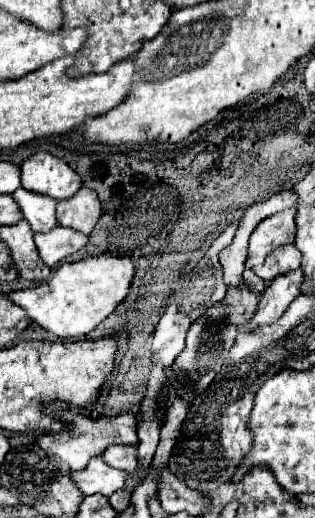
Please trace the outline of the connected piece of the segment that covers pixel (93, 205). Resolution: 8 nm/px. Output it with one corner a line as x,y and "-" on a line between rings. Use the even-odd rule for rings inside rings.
82,187
82,191
78,191
78,195
66,199
66,201
58,201
56,215
58,215
58,223
62,227
70,227
84,235
90,235
102,215
102,205
100,205
96,191

